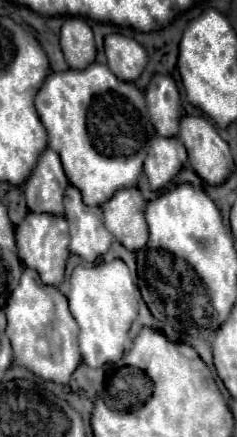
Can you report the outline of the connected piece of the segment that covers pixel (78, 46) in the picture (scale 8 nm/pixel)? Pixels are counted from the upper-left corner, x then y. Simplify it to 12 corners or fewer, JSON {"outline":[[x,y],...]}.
{"outline":[[68,17],[60,47],[70,69],[94,63],[96,47],[90,25]]}

